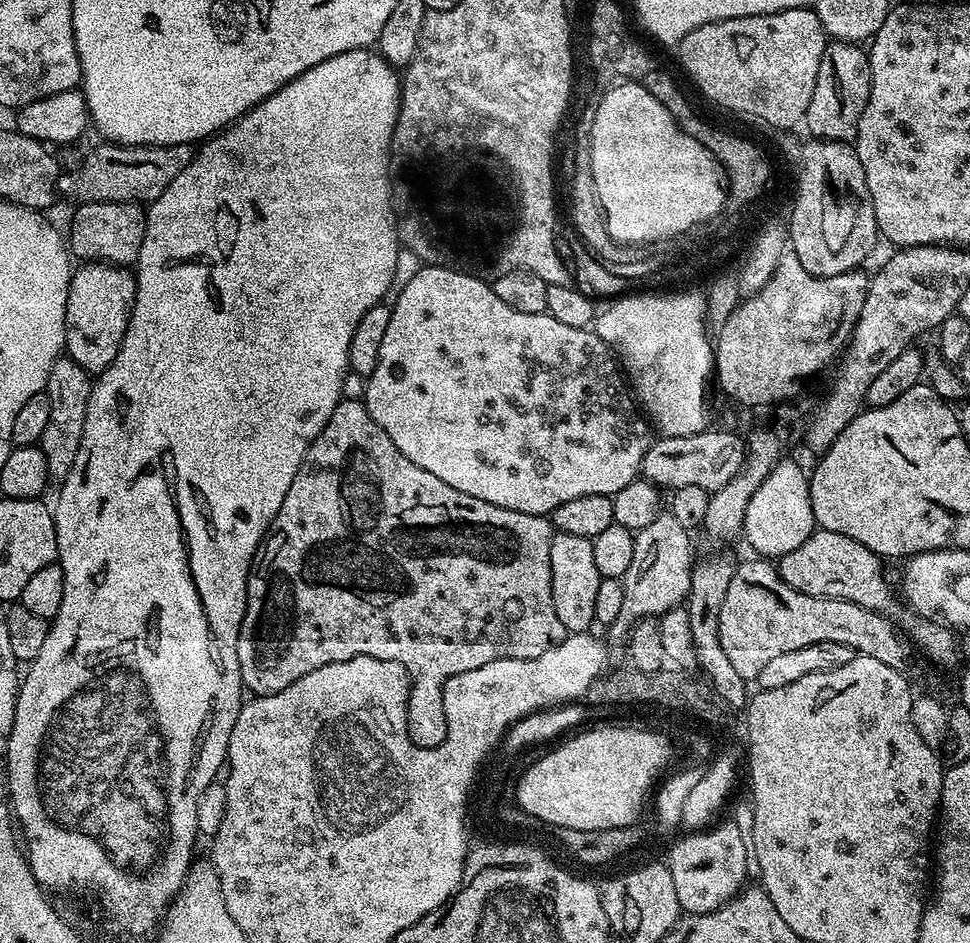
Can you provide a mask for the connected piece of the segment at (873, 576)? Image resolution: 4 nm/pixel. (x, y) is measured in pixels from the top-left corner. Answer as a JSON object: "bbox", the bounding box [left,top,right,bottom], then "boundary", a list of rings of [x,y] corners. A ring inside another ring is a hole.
{"bbox":[778,528,892,614],"boundary":[[[820,528],[819,530],[814,531],[806,542],[802,543],[802,546],[799,546],[798,549],[792,550],[790,553],[787,553],[785,556],[782,556],[778,560],[778,567],[780,570],[780,577],[790,585],[794,590],[799,592],[805,592],[811,596],[822,596],[825,600],[849,600],[854,602],[858,606],[863,608],[869,608],[871,612],[879,612],[881,614],[887,613],[889,610],[888,607],[892,604],[892,588],[888,585],[888,580],[884,577],[884,564],[885,561],[881,557],[876,556],[875,553],[871,552],[866,546],[862,546],[862,542],[854,542],[854,538],[846,538],[846,534],[838,534],[837,532],[831,532],[825,528]]]}

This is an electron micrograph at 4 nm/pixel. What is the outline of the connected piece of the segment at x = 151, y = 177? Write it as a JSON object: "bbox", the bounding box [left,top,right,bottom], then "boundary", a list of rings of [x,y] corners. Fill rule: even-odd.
{"bbox":[58,142,194,202],"boundary":[[[111,142],[101,143],[101,148],[96,148],[80,164],[76,176],[61,175],[58,188],[61,193],[77,192],[84,202],[110,202],[111,200],[131,200],[133,202],[151,202],[156,200],[186,170],[188,163],[194,155],[193,145],[190,144],[168,144],[165,148],[157,144],[113,144]]]}

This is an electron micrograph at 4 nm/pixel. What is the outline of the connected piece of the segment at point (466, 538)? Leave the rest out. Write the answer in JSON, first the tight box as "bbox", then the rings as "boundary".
{"bbox":[238,399,568,748],"boundary":[[[341,399],[324,429],[306,450],[302,466],[298,466],[298,474],[294,474],[294,482],[290,482],[290,490],[286,490],[286,498],[282,498],[282,506],[278,506],[278,514],[274,514],[268,532],[264,535],[264,543],[252,557],[252,568],[248,572],[246,610],[238,634],[241,685],[247,691],[249,688],[253,697],[269,696],[286,690],[286,686],[298,682],[298,678],[310,674],[310,670],[318,666],[330,666],[334,662],[346,662],[359,656],[398,662],[398,666],[406,670],[410,681],[408,736],[420,748],[437,748],[448,733],[444,687],[450,678],[466,674],[466,670],[478,670],[478,666],[486,666],[490,662],[538,658],[538,654],[546,654],[546,650],[558,646],[568,637],[566,626],[562,626],[554,611],[550,574],[553,535],[554,529],[548,516],[506,510],[502,506],[482,502],[482,498],[462,494],[462,490],[454,490],[454,486],[446,486],[442,478],[434,478],[430,470],[422,470],[422,466],[410,462],[410,458],[406,458],[406,454],[402,454],[402,450],[390,442],[390,434],[386,434],[386,430],[382,430],[382,426],[370,418],[366,405],[358,400]]]}

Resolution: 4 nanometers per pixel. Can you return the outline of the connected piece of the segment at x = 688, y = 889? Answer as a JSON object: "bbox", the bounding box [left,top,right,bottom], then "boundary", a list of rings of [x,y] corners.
{"bbox":[666,818,749,913],"boundary":[[[732,818],[726,819],[725,824],[718,823],[681,835],[666,857],[670,878],[674,878],[674,890],[678,890],[678,902],[685,913],[712,912],[720,908],[737,895],[749,879],[745,845],[738,826]]]}

